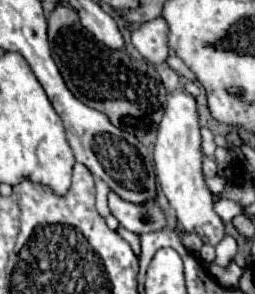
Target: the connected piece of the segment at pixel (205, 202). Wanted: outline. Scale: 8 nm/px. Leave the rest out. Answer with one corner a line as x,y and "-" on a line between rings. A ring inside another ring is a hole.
177,88
171,92
163,120
159,124
159,134
153,150
155,174
161,184
163,194
177,212
177,220
187,232
195,232
205,244
217,246
225,236
225,226
217,212
213,210
213,194
205,184
203,176
203,154
201,154
201,124
197,112
197,100

